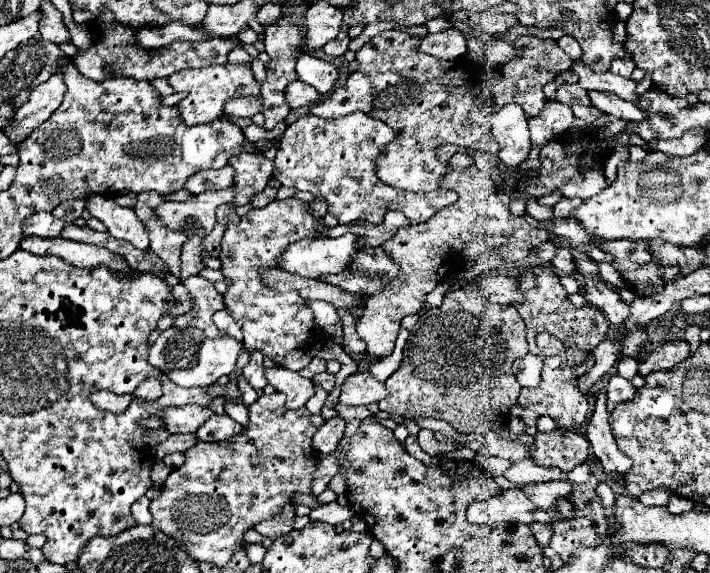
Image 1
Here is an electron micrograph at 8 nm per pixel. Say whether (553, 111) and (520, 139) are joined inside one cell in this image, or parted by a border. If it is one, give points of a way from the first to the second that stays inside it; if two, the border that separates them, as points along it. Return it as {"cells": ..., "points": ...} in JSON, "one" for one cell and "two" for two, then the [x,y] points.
{"cells":"two","points":[[518,169],[519,165],[523,164],[527,160],[532,148],[531,134],[528,126],[527,117]]}

